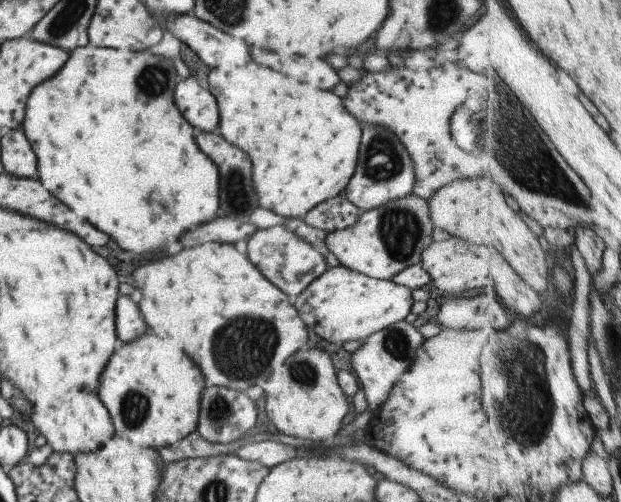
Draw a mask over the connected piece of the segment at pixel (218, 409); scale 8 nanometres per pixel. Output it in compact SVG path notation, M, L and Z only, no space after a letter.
M205 388L200 397L199 415L197 416L197 428L195 431L203 440L211 444L229 444L237 438L244 436L245 432L257 422L257 410L254 402L241 392L227 388Z

